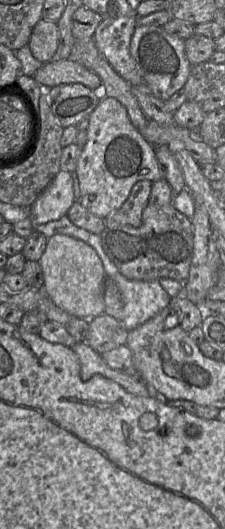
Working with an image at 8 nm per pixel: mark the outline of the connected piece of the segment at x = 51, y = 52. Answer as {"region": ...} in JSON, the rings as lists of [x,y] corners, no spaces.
{"region":[[[41,18],[34,26],[27,46],[40,62],[53,60],[59,42],[57,22]]]}

